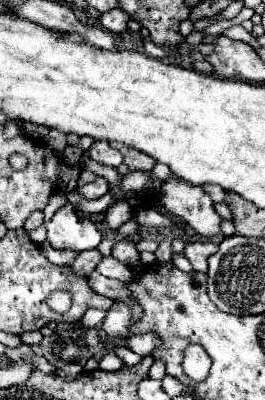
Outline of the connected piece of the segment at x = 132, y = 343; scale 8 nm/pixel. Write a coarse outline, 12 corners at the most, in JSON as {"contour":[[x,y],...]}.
{"contour":[[153,332],[134,335],[128,347],[141,357],[150,355],[160,338]]}

